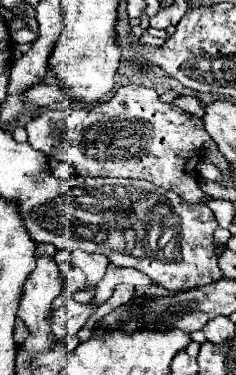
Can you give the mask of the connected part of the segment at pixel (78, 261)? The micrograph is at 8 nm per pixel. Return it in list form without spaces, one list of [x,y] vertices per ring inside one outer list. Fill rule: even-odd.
[[[73,250],[71,254],[73,254],[73,264],[77,268],[81,268],[85,272],[85,276],[87,276],[87,284],[85,284],[83,290],[95,288],[97,282],[103,278],[105,268],[109,264],[107,256],[103,256],[103,254],[87,254],[83,250]]]

